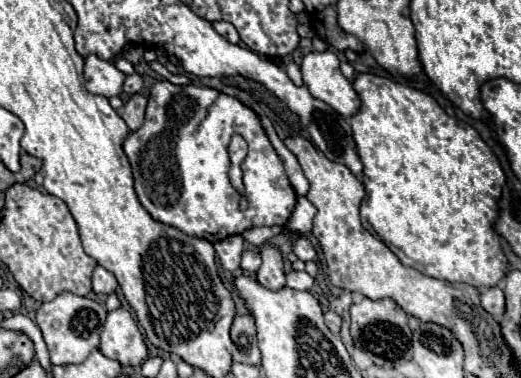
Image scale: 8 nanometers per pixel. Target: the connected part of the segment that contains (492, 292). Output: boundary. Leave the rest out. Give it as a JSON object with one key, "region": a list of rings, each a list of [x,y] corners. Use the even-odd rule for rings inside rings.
{"region":[[[489,287],[481,291],[481,305],[487,313],[491,313],[497,321],[503,319],[505,313],[505,295],[499,287]]]}

